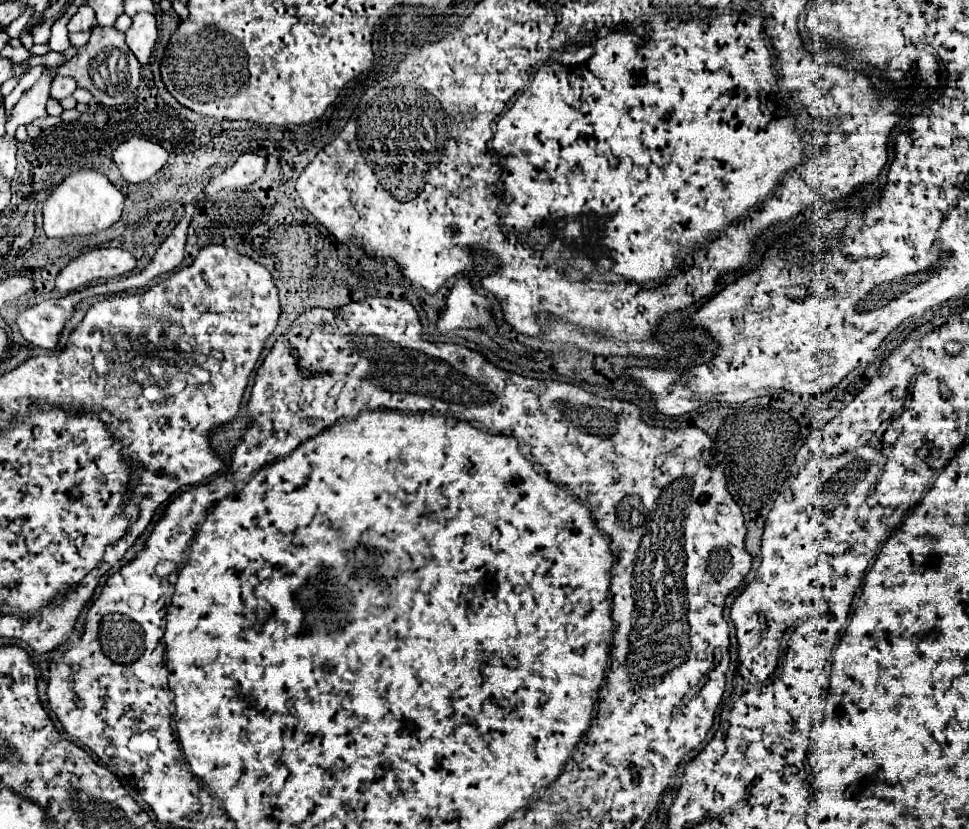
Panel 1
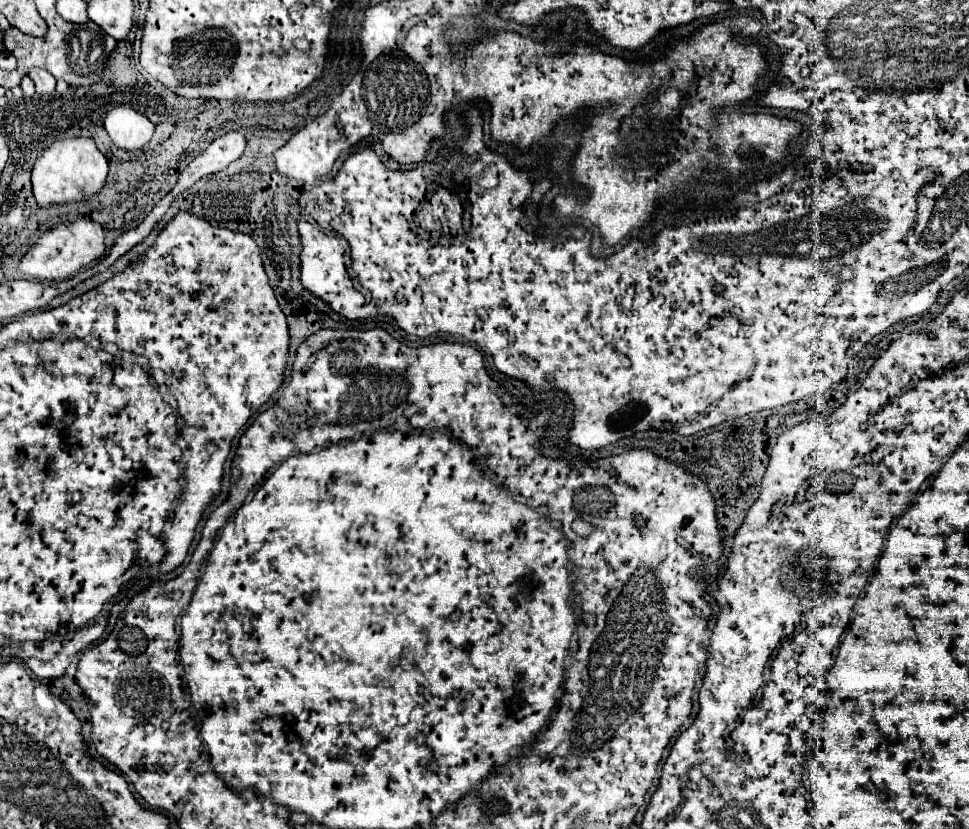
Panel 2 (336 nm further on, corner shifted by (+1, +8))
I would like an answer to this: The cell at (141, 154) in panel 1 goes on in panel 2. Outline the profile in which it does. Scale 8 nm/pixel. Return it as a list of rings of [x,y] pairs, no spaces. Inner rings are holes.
[[[115,107],[103,121],[111,141],[125,151],[145,147],[155,133],[155,125],[131,107]]]

